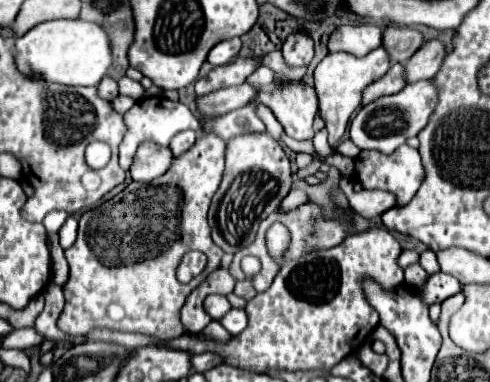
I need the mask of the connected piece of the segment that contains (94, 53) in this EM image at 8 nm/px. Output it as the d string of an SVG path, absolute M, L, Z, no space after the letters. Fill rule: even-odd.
M50 20L16 38L16 66L26 76L42 76L66 86L98 86L112 66L112 42L104 28L86 20Z

